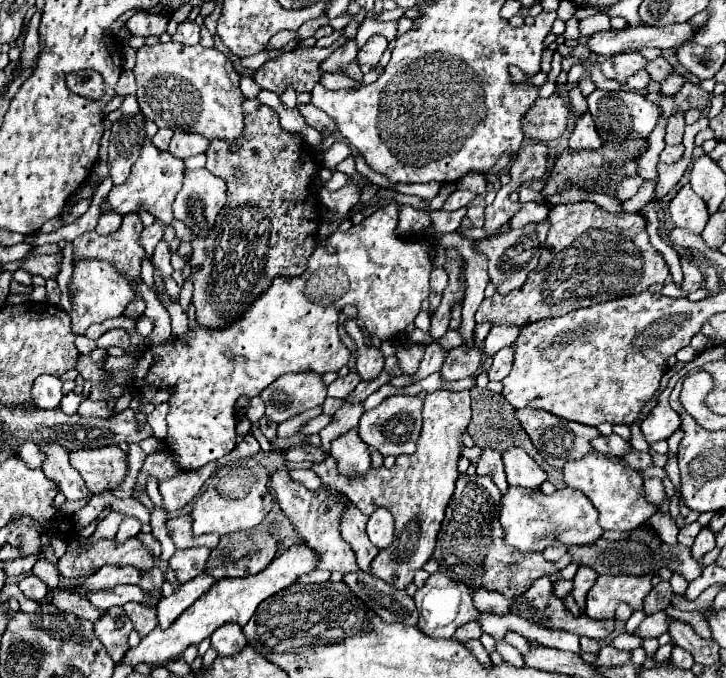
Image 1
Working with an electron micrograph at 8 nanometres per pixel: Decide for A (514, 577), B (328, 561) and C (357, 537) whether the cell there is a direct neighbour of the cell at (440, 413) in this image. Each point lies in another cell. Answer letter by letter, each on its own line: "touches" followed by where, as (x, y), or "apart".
A: touches (444, 514)
B: touches (328, 488)
C: touches (359, 509)

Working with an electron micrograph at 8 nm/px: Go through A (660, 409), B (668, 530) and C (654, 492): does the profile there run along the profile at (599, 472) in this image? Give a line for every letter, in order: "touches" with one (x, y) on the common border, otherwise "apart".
A: apart
B: touches (649, 517)
C: touches (646, 497)

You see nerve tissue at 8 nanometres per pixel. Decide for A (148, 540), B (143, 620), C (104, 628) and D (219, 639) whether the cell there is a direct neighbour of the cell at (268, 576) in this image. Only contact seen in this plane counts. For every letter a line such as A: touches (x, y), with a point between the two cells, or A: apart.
A: apart
B: touches (150, 631)
C: touches (125, 654)
D: touches (226, 624)

